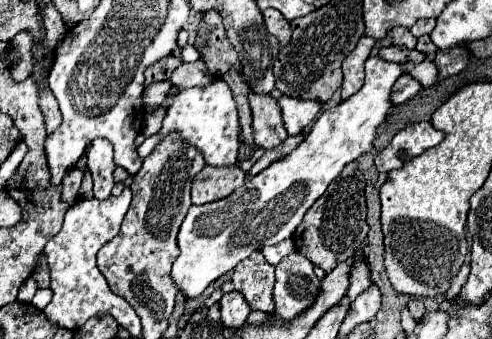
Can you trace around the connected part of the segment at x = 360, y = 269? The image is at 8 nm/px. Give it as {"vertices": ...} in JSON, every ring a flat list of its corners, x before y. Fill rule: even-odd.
{"vertices":[[360,260,360,264,356,264,356,268,352,270,352,284,350,284,348,294,346,294,350,298,350,302,356,300,356,296,360,292,364,292,370,284,372,284,370,282,370,268,368,268,366,260]]}

